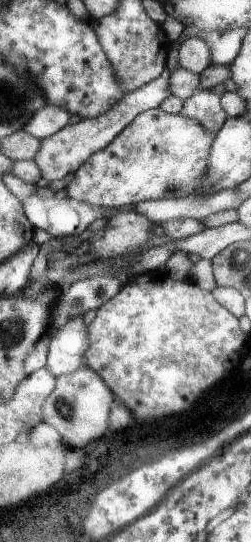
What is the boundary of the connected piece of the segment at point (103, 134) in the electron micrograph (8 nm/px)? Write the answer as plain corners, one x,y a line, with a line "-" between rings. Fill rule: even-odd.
164,69
155,79
144,83
137,89
130,91
106,113
94,119
81,119
76,124
65,125
55,134
45,137
34,156
34,163
40,170
41,178
46,183
63,179
64,176
74,173
96,151
107,147
113,138
140,112
157,107
159,102
171,94
168,88
170,72

